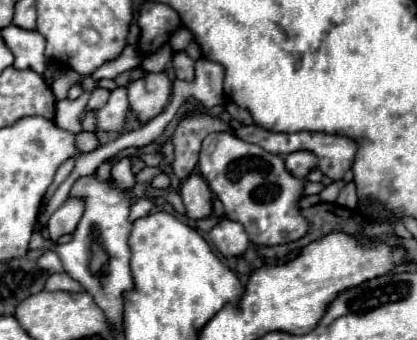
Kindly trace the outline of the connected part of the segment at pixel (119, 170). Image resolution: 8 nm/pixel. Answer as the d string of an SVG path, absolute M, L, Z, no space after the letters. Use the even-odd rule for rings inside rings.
M129 157L121 159L119 163L115 163L111 175L113 175L113 181L117 183L119 189L129 191L129 189L135 187L135 175L131 173L131 159Z

